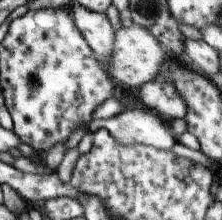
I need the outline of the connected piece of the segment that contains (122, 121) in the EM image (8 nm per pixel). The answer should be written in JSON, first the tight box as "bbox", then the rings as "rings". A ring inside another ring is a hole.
{"bbox":[88,110,177,151],"rings":[[[125,110],[105,120],[92,120],[88,130],[105,129],[118,144],[140,144],[168,151],[177,140],[167,118],[151,110]]]}

